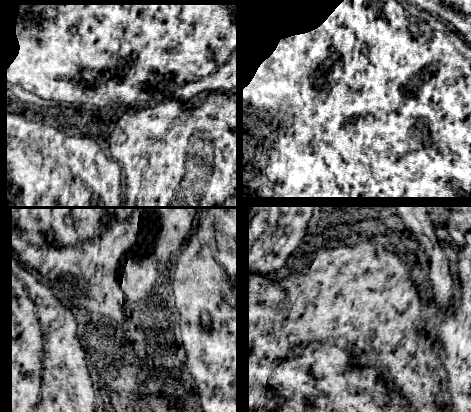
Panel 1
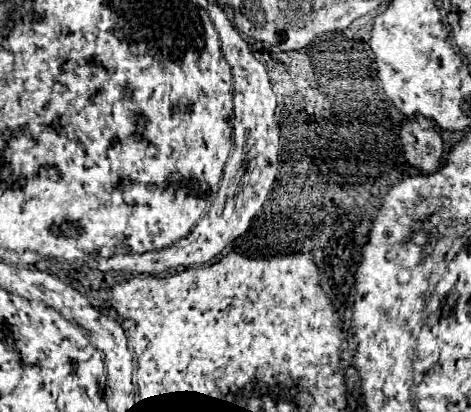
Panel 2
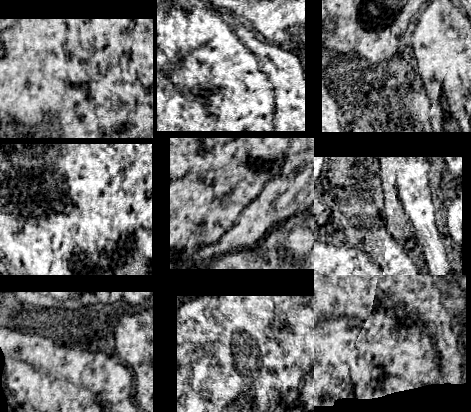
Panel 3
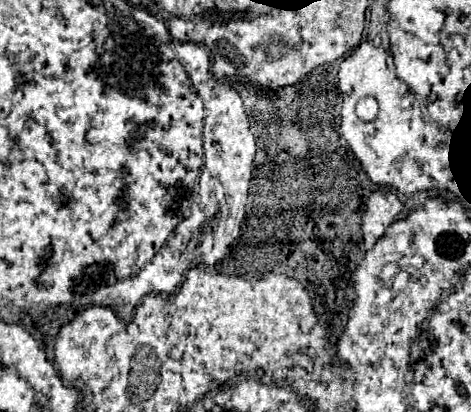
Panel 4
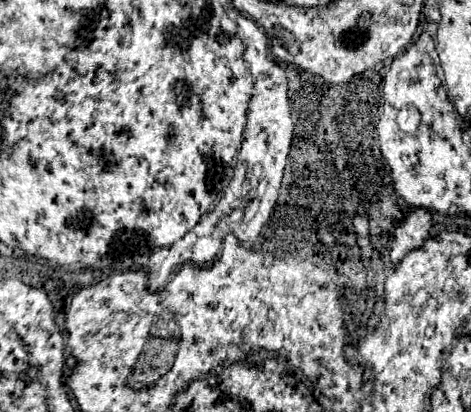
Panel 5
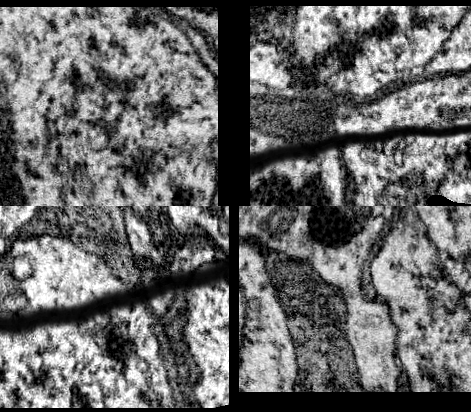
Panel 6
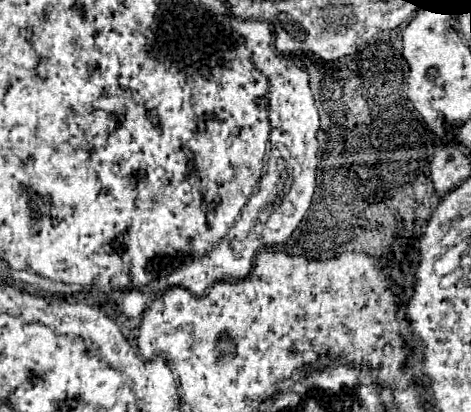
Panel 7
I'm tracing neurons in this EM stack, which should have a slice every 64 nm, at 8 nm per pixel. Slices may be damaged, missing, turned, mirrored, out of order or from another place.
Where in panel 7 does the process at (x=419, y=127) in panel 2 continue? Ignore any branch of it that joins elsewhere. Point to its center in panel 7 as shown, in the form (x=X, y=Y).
(x=450, y=168)

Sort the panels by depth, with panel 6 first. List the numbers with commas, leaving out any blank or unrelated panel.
6, 3, 1, 5, 4, 7, 2

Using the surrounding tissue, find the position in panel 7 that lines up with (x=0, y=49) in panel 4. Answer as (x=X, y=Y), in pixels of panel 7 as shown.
(x=62, y=35)

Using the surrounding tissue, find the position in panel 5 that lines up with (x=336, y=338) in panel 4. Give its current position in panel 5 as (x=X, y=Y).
(x=349, y=339)

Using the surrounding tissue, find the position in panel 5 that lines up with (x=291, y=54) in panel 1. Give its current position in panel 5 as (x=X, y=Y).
(x=53, y=11)

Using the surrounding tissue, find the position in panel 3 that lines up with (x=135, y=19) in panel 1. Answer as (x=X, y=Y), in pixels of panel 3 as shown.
(x=131, y=198)

